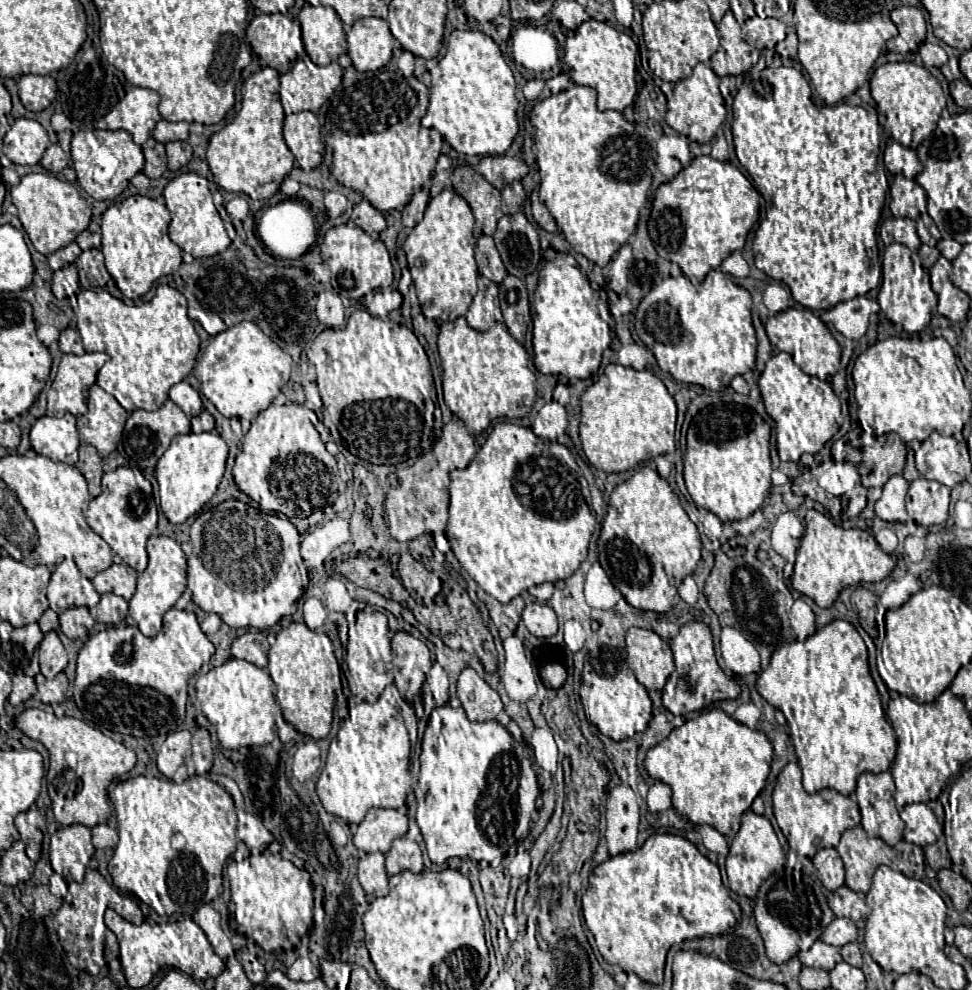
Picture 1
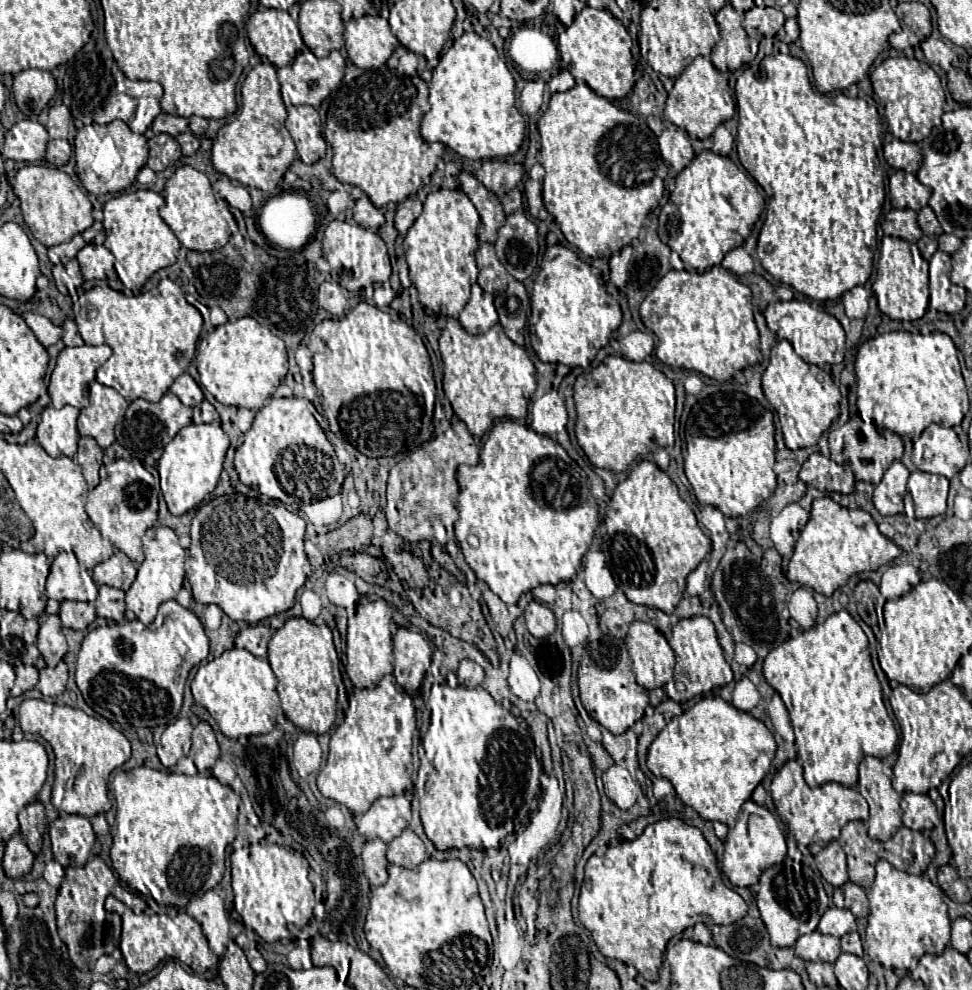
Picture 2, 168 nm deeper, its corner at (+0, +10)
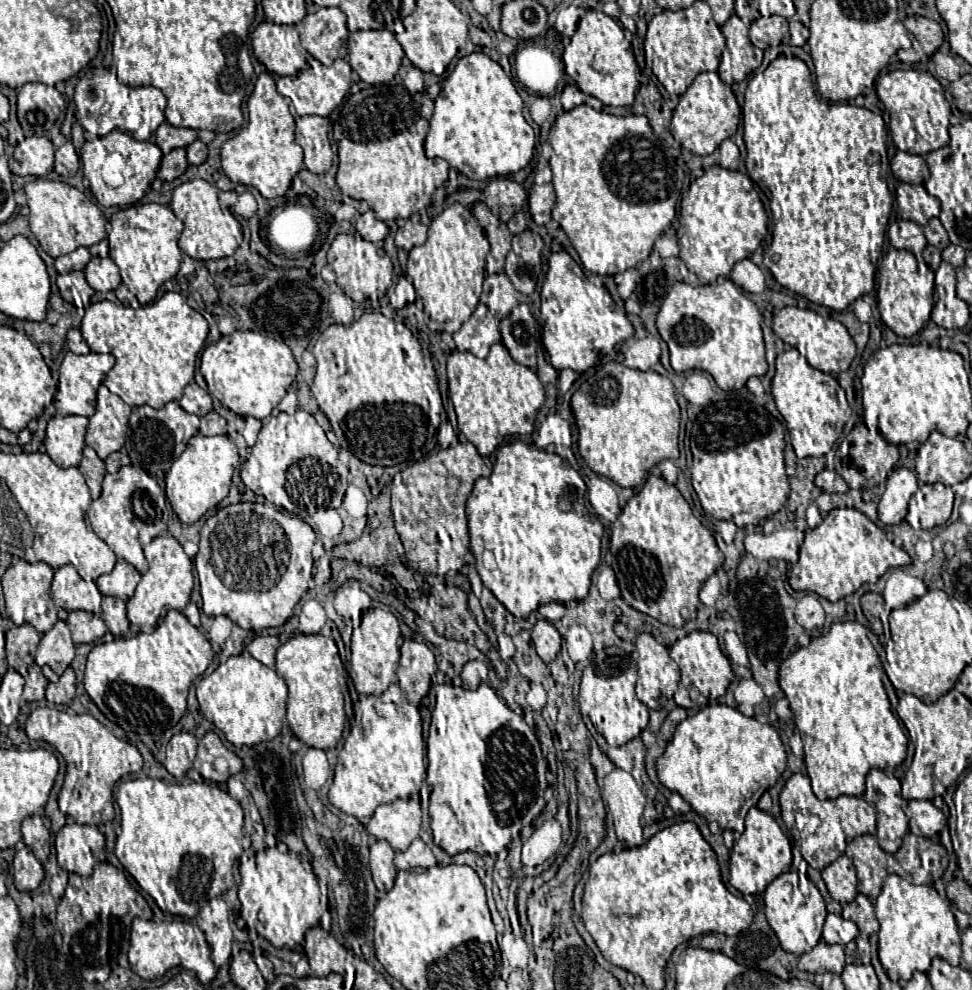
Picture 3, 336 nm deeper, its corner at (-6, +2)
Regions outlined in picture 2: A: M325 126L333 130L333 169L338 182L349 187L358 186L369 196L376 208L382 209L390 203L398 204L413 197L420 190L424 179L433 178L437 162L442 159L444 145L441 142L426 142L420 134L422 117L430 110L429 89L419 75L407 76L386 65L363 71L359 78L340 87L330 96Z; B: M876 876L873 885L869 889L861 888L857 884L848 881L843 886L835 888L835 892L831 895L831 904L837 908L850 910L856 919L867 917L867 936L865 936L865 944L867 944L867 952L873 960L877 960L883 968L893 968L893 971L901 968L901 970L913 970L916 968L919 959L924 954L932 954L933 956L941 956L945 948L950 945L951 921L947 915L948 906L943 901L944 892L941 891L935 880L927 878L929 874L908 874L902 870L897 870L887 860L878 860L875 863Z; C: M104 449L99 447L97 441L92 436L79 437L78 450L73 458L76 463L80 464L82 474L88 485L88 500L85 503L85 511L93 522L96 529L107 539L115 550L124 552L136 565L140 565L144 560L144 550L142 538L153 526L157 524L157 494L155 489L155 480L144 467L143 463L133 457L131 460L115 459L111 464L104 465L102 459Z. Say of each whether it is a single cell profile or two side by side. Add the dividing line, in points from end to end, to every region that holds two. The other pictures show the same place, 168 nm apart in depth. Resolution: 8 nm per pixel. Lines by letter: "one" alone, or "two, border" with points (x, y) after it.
A: one
B: two, border (866, 889), (865, 895), (868, 901), (867, 917)
C: two, border (103, 464), (99, 468), (98, 484), (89, 490)

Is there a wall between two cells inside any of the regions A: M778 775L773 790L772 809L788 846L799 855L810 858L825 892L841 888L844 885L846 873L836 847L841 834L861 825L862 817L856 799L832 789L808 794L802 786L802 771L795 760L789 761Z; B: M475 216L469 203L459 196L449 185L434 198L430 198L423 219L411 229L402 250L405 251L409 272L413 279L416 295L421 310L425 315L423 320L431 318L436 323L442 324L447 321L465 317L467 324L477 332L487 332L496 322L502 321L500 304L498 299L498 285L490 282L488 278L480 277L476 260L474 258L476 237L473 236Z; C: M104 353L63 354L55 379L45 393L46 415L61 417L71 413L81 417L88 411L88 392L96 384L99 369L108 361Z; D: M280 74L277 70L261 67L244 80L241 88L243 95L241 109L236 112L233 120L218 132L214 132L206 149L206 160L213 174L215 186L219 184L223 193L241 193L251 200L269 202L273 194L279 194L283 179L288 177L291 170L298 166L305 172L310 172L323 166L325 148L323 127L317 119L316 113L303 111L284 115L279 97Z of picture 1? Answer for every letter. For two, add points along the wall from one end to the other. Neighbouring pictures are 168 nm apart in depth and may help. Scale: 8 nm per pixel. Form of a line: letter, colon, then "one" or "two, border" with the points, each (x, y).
A: two, border (835, 847), (822, 847), (810, 859)
B: two, border (479, 276), (476, 279), (476, 291), (464, 313), (465, 316)
C: one
D: two, border (286, 116), (283, 119), (282, 136), (288, 149), (293, 154), (297, 165)

